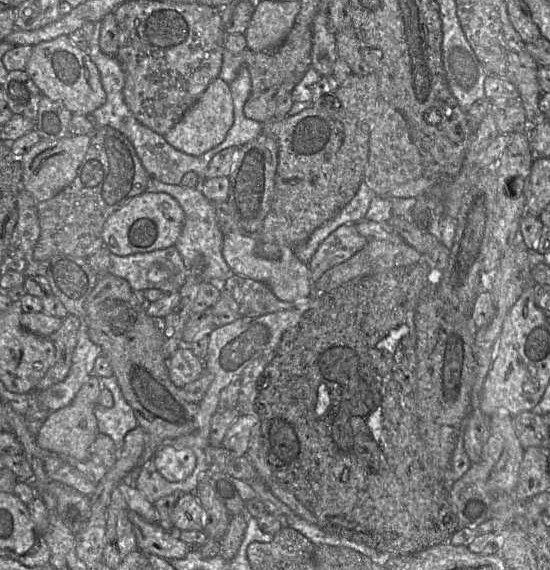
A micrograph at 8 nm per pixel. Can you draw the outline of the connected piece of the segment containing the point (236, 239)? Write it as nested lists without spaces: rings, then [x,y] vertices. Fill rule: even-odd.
[[[243,229],[223,234],[222,254],[232,274],[244,276],[265,284],[280,301],[291,302],[314,294],[308,265],[295,255],[292,247],[284,247],[279,258],[269,259],[257,253],[258,234]]]

